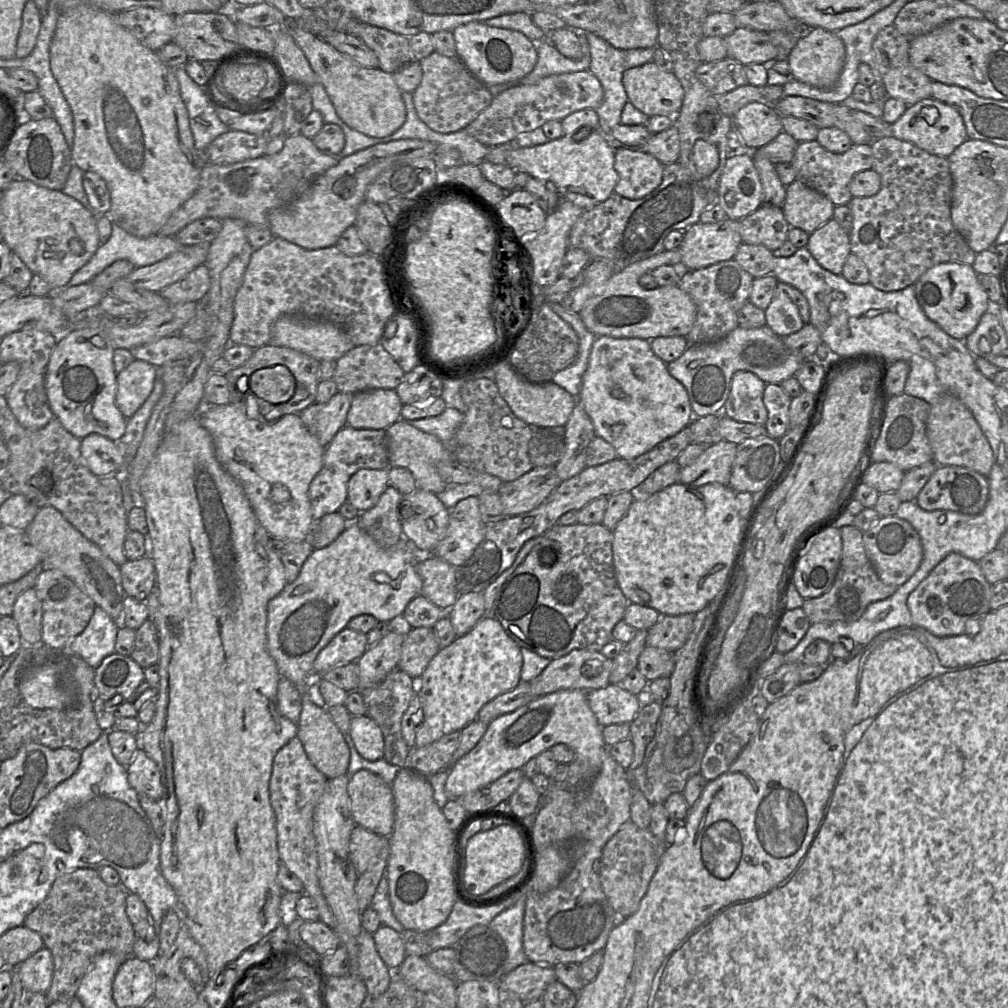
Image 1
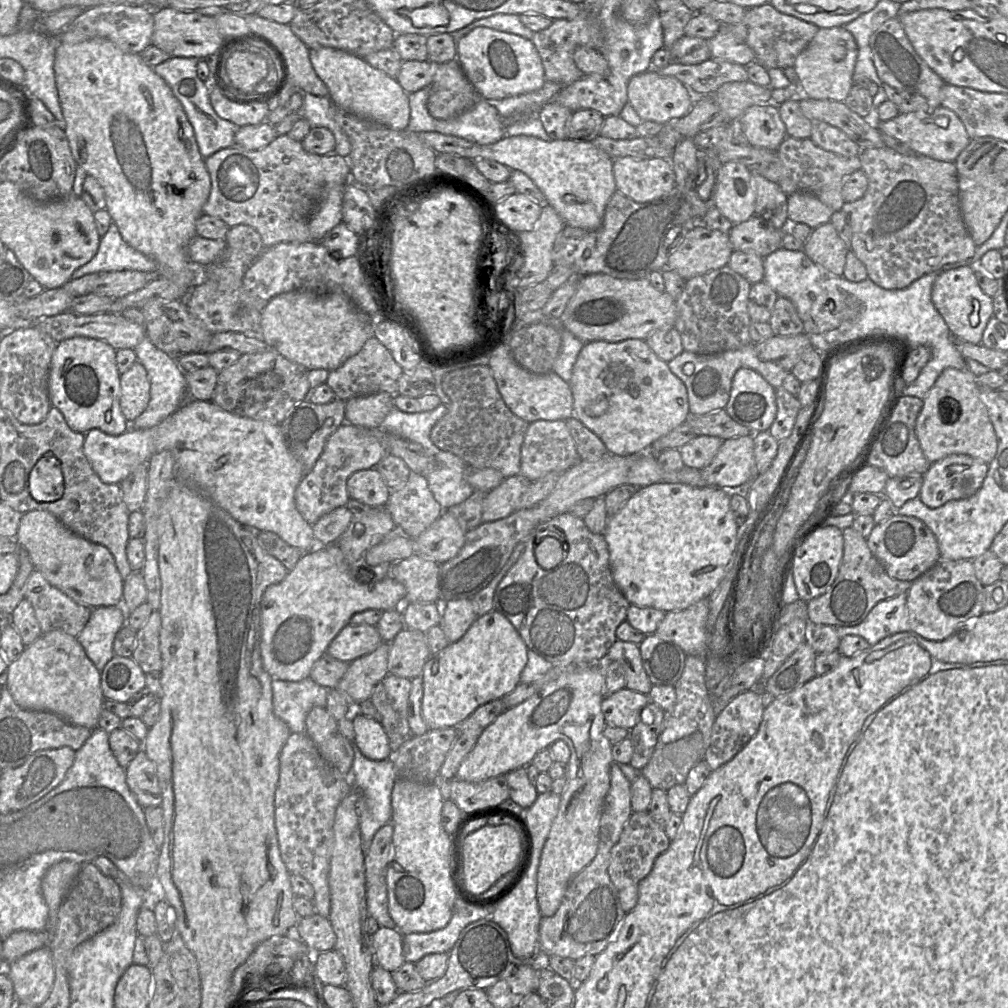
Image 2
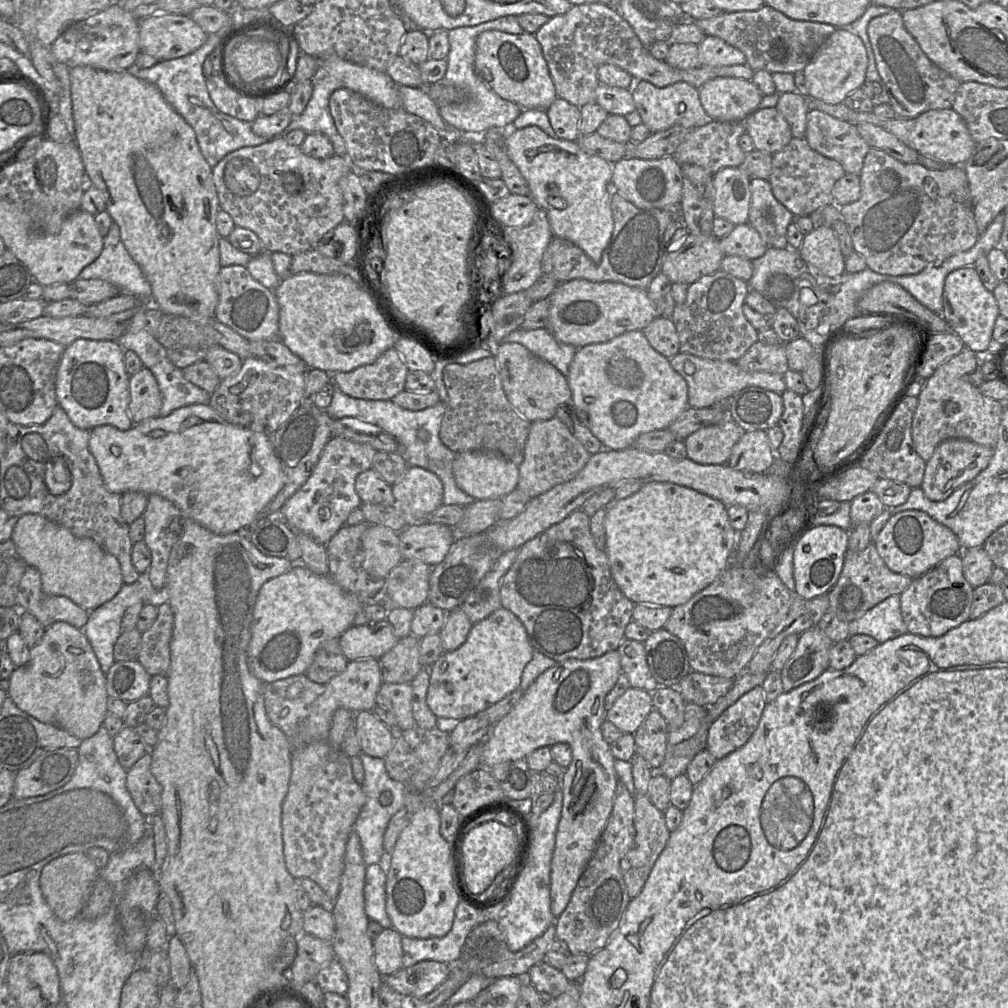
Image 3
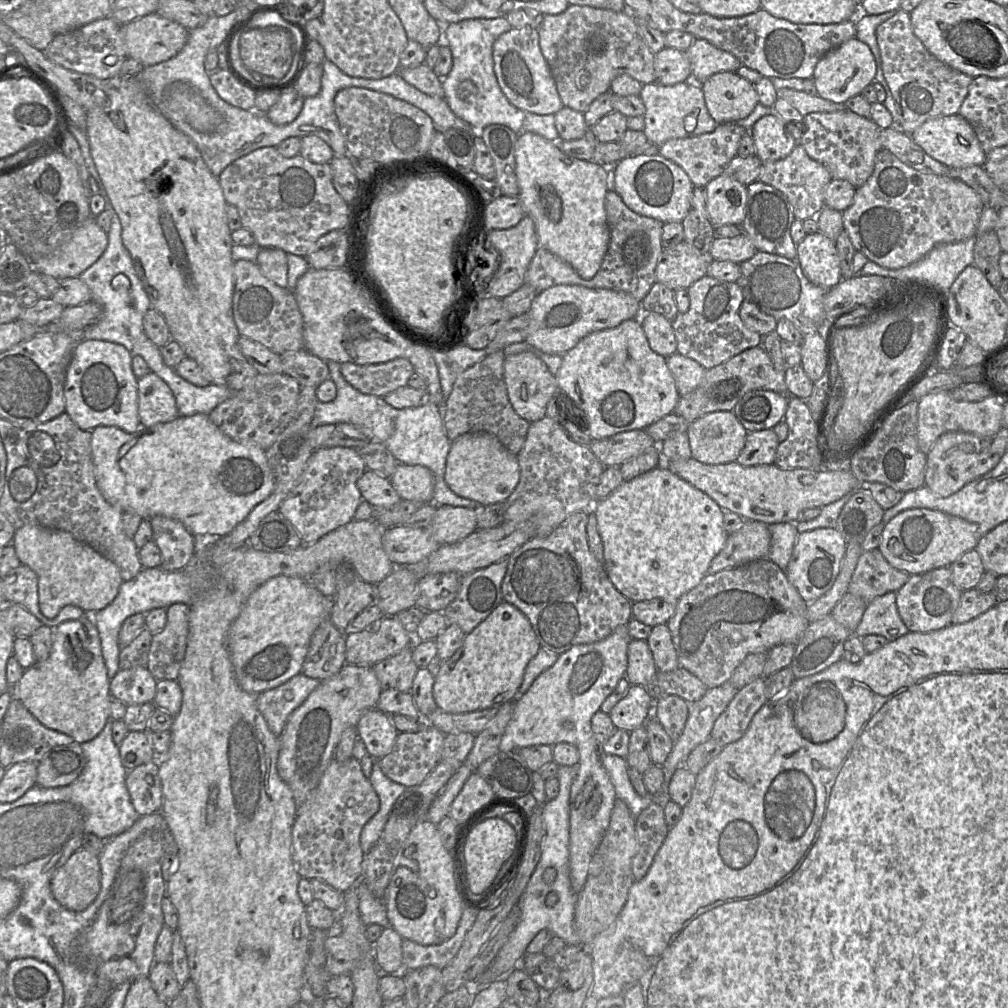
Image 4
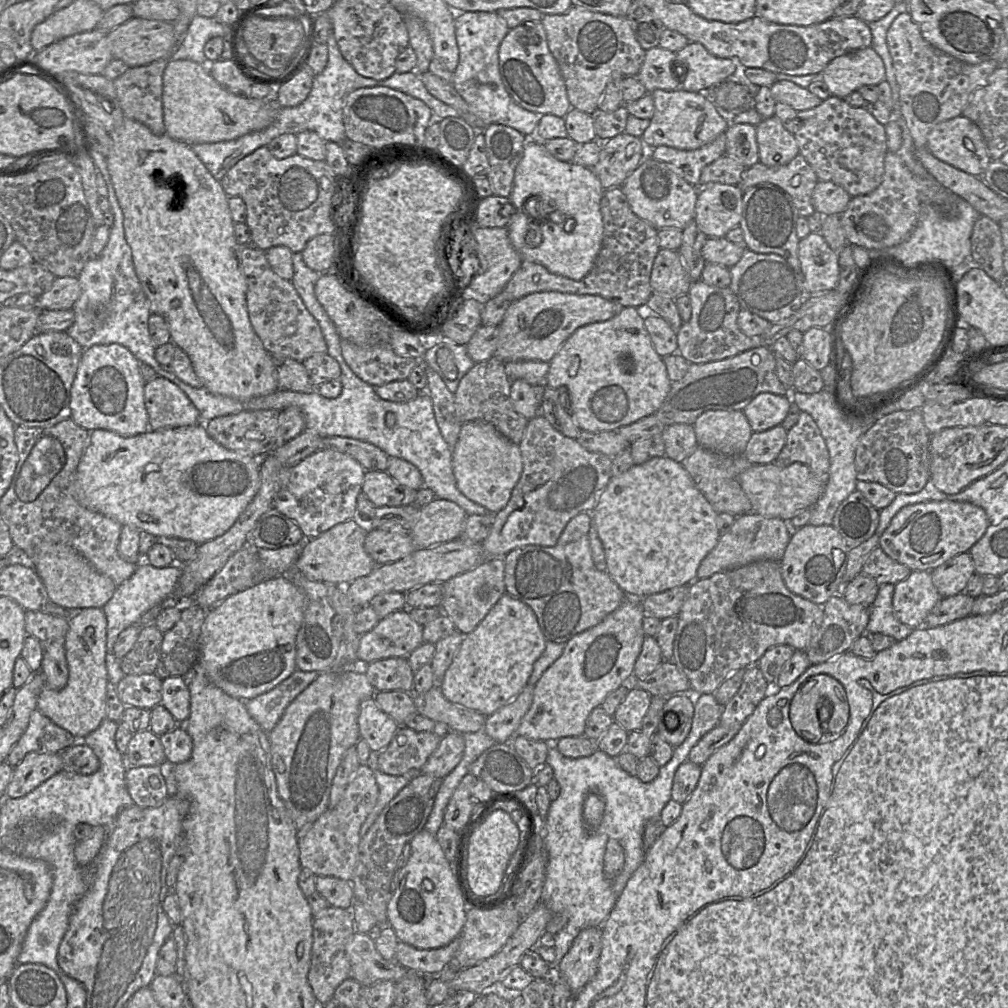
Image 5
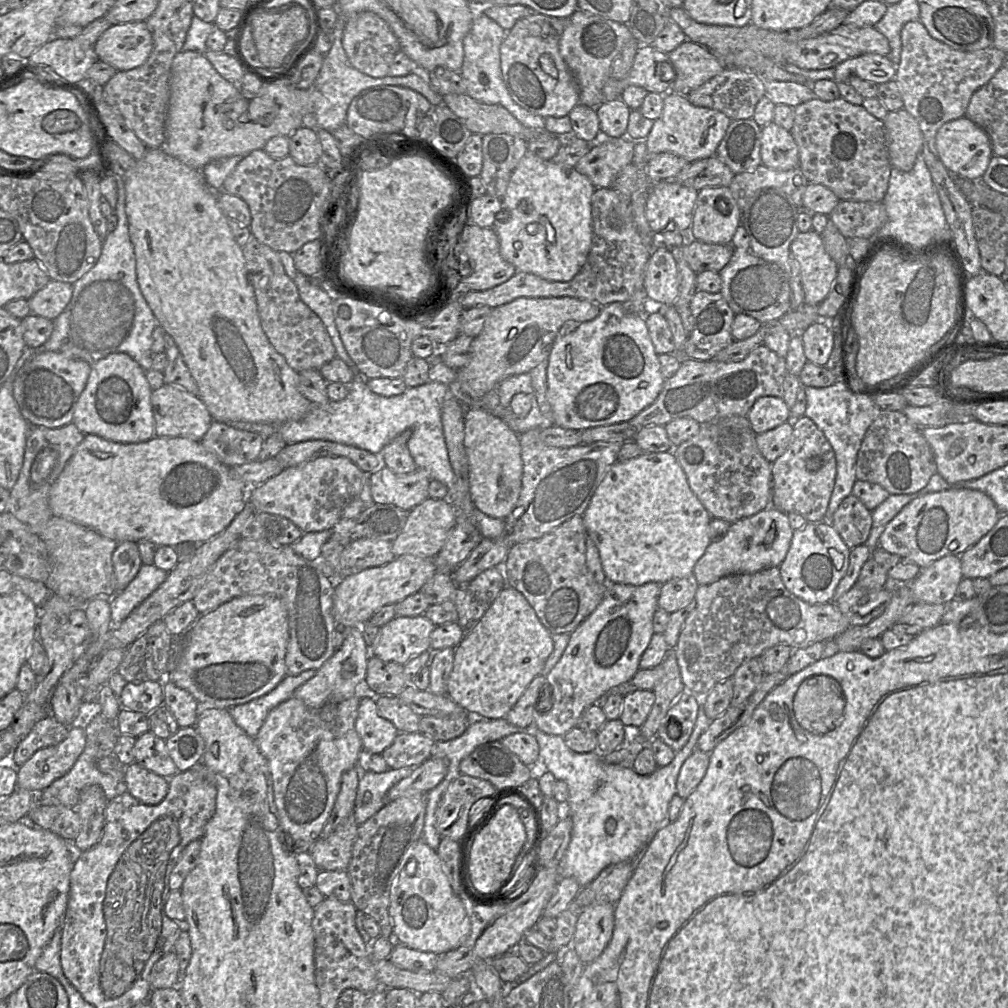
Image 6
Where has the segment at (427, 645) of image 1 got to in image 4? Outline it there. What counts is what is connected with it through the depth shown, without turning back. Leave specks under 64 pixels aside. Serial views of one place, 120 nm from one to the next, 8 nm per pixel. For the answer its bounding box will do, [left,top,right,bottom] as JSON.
[373,648,419,692]

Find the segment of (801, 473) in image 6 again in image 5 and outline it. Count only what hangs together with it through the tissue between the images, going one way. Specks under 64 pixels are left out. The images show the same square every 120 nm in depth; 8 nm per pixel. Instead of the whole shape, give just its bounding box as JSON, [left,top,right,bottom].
[775,411,829,484]

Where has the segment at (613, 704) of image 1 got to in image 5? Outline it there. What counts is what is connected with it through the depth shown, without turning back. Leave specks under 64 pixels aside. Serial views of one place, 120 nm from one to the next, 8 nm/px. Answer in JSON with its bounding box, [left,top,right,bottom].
[613,688,652,732]

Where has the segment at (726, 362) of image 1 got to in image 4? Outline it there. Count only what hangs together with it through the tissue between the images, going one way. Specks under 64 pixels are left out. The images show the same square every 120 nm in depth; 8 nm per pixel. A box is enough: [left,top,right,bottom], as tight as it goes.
[666,352,706,397]

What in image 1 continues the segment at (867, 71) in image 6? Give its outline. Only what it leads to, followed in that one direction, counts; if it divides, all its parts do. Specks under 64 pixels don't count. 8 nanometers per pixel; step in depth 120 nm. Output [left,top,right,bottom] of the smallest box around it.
[786,28,845,90]

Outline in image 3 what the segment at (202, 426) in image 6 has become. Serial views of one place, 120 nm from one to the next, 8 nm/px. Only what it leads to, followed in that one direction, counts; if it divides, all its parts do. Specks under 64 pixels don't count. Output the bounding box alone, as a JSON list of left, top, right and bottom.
[128,366,162,424]

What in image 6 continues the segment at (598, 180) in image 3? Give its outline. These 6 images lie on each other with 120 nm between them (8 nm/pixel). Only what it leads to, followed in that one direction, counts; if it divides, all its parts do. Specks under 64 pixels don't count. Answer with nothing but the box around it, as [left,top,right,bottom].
[494,151,596,281]

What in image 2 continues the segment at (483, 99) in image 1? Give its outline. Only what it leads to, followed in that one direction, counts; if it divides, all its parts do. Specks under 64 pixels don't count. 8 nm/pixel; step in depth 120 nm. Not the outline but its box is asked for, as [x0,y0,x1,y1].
[427,59,478,120]

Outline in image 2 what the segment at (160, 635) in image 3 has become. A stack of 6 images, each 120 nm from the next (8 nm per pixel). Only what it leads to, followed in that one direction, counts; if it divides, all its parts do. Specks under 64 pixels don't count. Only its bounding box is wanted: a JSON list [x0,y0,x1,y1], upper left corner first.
[131,610,162,674]

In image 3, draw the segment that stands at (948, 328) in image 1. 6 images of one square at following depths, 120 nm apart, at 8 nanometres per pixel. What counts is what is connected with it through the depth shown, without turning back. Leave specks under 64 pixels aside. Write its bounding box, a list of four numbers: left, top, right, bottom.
[942,266,999,352]

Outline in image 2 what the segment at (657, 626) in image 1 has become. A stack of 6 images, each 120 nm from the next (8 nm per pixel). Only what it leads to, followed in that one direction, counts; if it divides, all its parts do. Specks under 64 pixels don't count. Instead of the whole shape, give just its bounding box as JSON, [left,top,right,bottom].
[654,598,709,658]

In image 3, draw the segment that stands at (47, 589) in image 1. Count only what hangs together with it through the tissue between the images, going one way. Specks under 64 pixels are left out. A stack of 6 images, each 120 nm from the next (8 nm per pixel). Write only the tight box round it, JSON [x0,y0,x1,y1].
[17,566,89,629]

